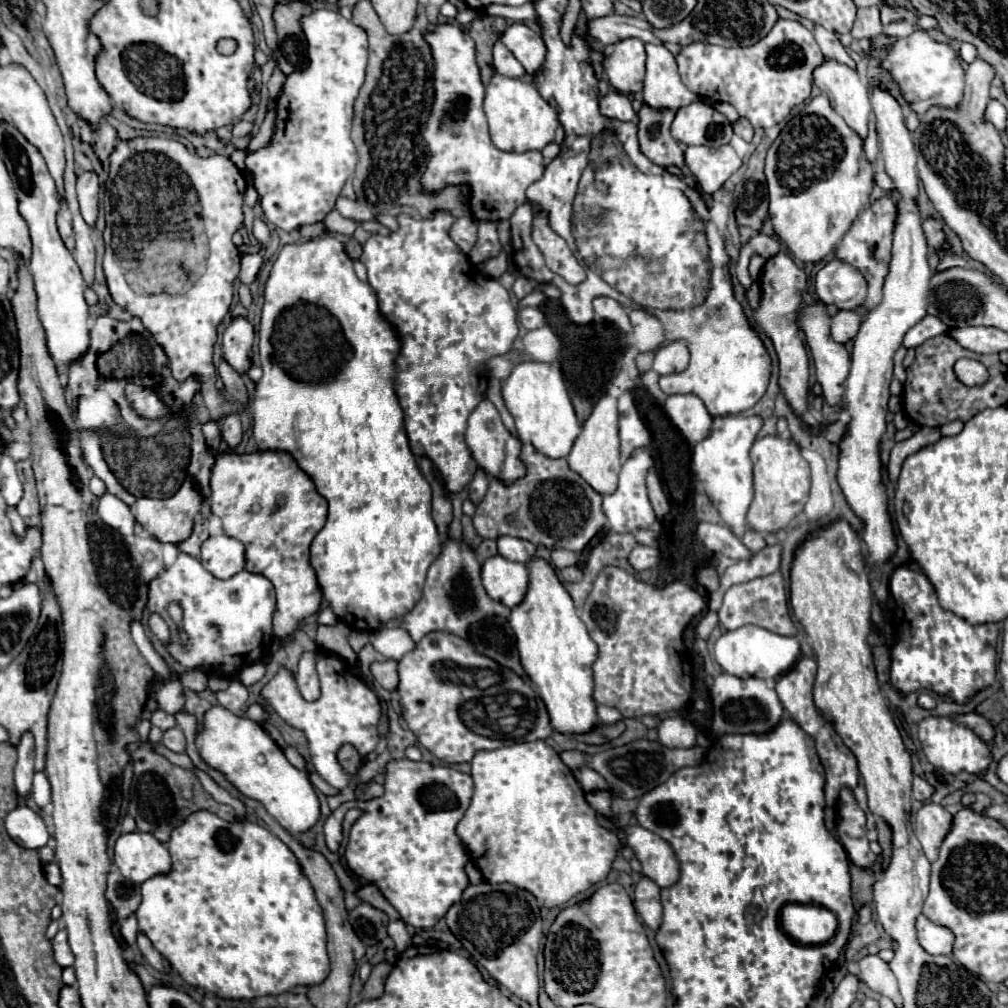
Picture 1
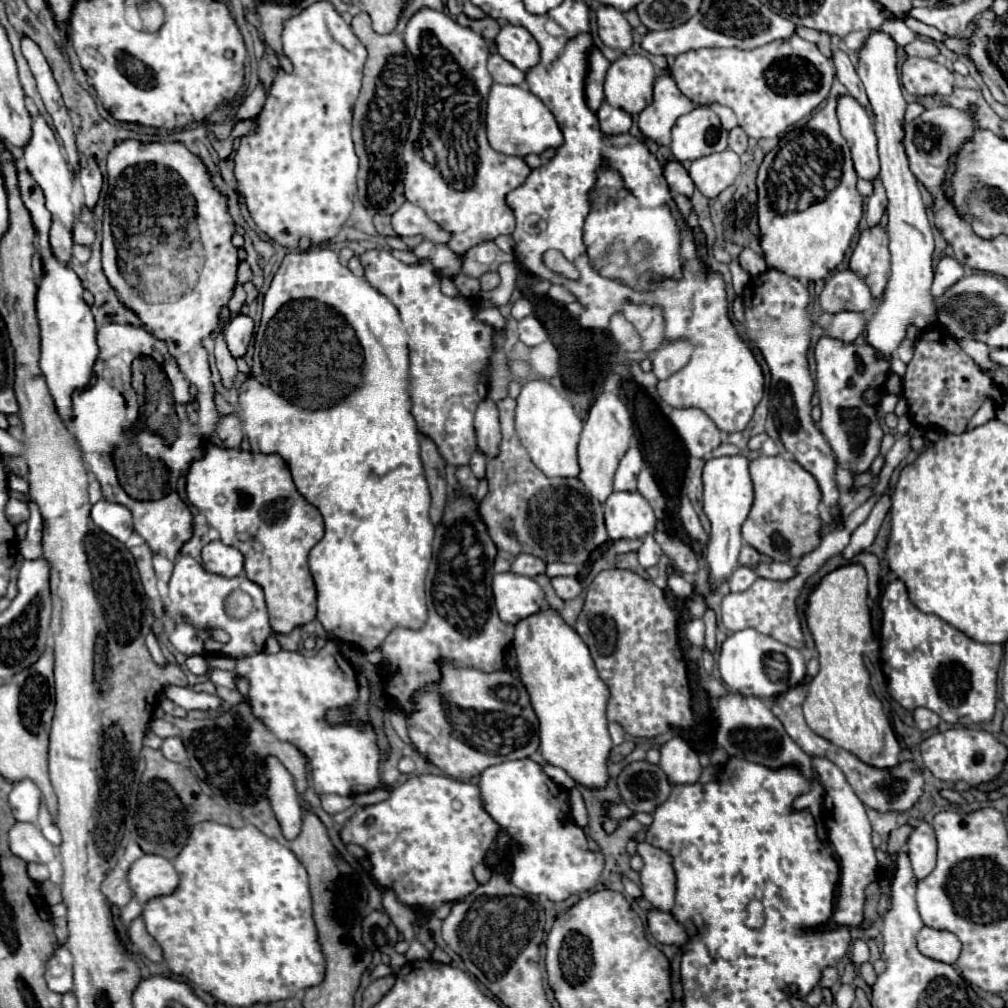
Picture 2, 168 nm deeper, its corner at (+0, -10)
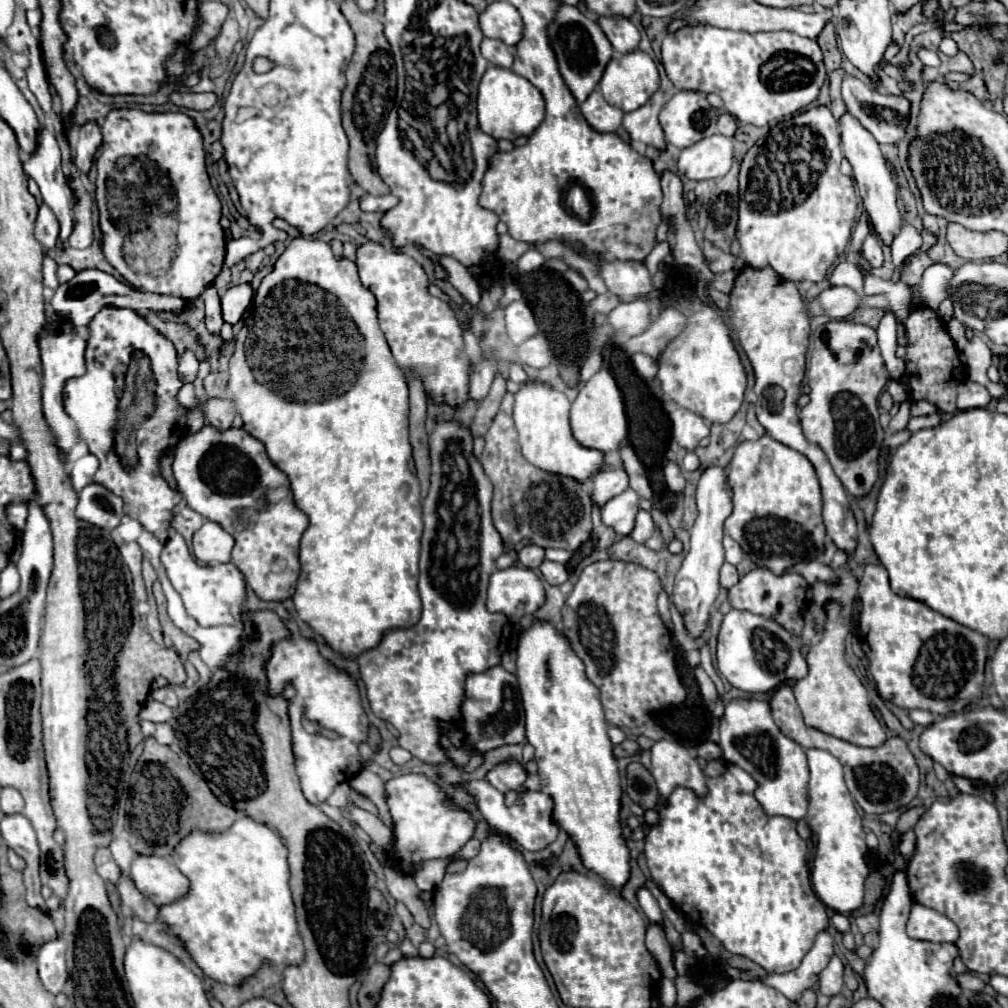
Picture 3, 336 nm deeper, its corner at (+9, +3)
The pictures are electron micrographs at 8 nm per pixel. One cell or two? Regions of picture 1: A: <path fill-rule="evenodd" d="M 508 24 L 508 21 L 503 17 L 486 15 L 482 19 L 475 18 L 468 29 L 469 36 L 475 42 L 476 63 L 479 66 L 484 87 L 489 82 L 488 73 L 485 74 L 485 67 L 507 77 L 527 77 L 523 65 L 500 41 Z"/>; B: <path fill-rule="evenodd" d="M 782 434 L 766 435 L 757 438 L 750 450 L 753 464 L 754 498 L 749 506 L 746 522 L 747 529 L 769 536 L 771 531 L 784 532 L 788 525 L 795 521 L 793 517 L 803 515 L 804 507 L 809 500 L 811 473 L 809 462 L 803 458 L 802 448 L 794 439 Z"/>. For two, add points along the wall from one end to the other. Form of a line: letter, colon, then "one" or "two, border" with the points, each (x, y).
A: two, border (499, 39), (491, 49), (492, 68)
B: one

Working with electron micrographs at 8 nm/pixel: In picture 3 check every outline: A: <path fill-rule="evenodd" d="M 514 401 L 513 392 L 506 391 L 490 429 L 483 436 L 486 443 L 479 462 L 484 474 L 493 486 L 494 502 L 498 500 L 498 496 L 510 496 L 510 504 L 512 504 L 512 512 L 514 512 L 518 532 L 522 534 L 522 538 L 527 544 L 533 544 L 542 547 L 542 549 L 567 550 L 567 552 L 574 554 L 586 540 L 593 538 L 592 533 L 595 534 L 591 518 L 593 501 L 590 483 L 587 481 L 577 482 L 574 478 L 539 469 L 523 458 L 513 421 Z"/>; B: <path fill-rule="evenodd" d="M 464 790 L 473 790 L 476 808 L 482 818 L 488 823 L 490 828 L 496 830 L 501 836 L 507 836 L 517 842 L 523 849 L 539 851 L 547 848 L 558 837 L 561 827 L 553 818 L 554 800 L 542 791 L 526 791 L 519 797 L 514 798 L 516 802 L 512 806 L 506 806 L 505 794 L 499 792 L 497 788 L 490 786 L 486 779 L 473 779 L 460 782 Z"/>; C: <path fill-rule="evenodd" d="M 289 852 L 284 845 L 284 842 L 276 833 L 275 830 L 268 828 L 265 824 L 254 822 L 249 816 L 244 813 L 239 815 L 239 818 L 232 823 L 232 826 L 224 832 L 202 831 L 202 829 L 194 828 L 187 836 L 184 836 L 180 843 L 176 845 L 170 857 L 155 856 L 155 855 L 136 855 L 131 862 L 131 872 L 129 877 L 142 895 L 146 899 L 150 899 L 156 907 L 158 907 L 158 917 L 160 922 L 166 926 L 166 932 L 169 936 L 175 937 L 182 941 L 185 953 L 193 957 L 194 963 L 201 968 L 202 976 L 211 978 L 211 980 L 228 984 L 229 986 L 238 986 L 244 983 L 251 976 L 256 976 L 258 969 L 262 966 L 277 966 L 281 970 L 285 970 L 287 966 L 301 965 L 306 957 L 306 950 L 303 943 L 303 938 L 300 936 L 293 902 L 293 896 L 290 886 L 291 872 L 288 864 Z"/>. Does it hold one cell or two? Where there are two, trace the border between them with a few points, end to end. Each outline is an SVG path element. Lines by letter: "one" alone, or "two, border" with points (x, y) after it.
A: one
B: one
C: two, border (170, 857), (175, 867), (188, 880), (188, 888), (182, 897), (158, 907)

